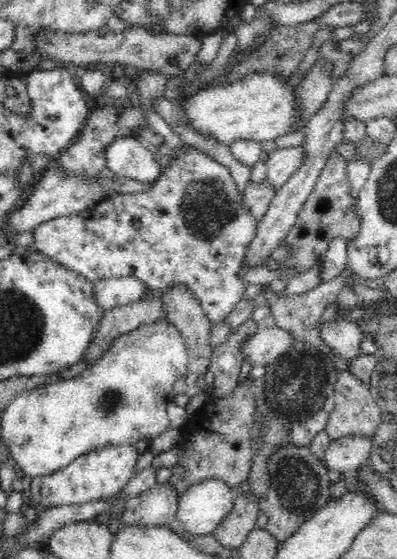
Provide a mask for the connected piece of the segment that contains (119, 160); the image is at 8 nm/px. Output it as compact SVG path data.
M120 137L106 148L106 167L114 174L151 184L162 172L153 154L135 137Z

